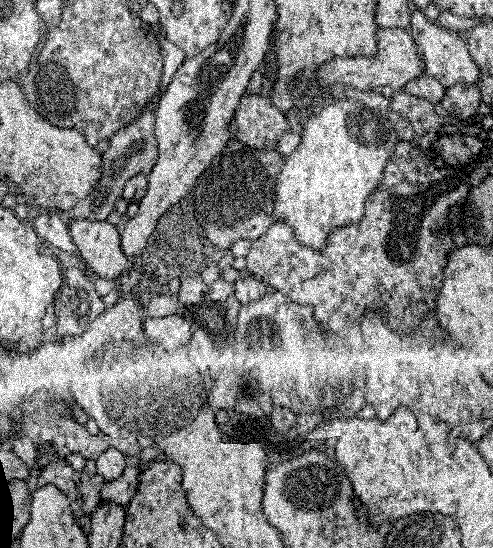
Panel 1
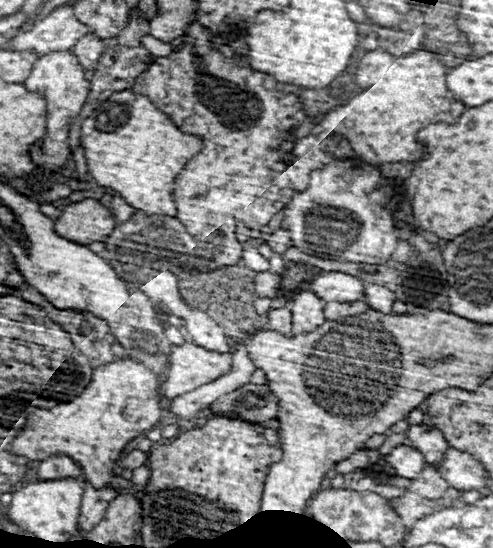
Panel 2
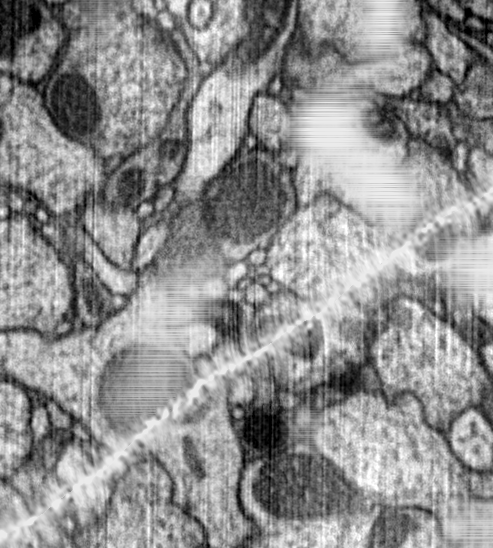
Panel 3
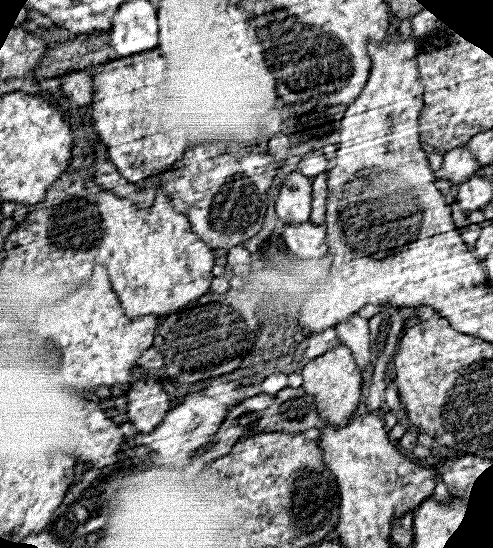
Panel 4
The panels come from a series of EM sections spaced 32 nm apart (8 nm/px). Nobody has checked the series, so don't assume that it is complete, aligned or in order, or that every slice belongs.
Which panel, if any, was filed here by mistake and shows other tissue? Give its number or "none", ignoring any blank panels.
none

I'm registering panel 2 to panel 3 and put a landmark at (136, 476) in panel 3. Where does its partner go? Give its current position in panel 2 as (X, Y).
(441, 419)

